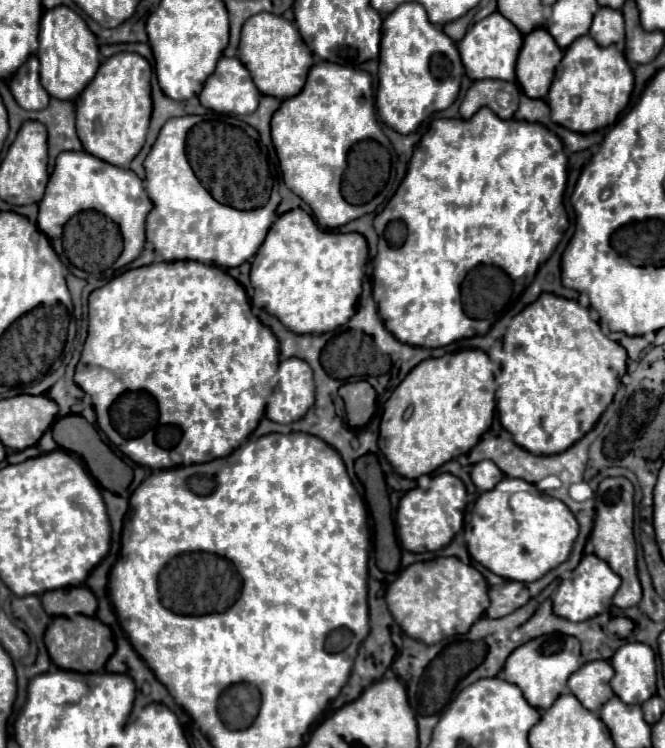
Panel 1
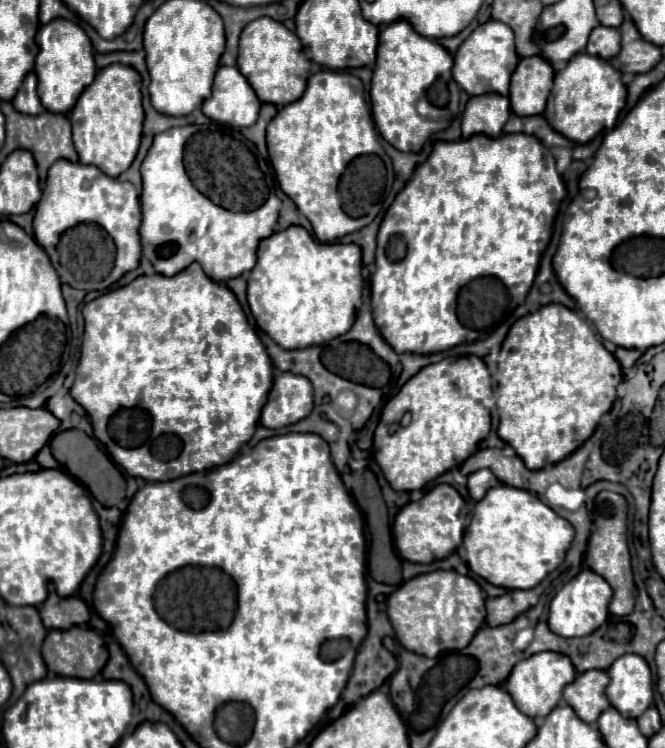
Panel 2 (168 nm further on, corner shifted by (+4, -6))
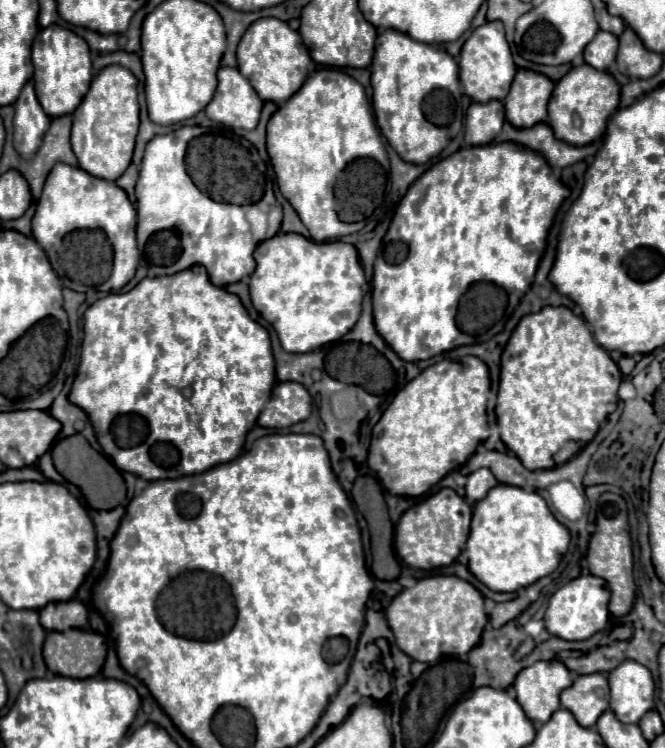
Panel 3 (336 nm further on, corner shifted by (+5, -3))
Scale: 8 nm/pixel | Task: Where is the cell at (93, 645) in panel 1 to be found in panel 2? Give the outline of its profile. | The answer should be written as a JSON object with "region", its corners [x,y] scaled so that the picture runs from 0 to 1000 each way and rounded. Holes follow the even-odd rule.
{"region":[[[104,840],[104,845],[86,845],[74,842],[71,853],[65,858],[65,882],[71,893],[92,904],[110,904],[110,906],[143,906],[158,885],[164,880],[164,872],[158,866],[155,853],[137,842],[137,840]]]}

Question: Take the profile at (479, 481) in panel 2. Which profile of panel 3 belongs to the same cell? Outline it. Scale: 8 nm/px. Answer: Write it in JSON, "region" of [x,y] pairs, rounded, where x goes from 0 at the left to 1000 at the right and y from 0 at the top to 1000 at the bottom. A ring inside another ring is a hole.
{"region":[[[719,627],[716,632],[704,635],[704,646],[701,646],[701,670],[704,672],[716,672],[722,667],[731,664],[734,654],[746,651],[749,643],[746,638],[737,632],[737,627]]]}

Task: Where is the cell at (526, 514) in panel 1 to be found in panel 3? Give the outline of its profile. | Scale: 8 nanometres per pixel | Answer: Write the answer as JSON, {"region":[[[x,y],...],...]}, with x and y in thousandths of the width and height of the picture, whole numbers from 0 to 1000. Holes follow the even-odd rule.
{"region":[[[746,648],[713,675],[710,705],[701,723],[704,761],[734,787],[773,793],[827,769],[842,755],[854,726],[854,707],[836,697],[809,659],[770,648]]]}

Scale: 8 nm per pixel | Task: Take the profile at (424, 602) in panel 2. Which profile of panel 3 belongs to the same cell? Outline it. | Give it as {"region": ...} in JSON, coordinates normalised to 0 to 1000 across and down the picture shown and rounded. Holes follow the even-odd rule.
{"region":[[[683,769],[632,774],[623,785],[592,798],[580,825],[598,865],[620,881],[638,886],[653,886],[665,876],[704,873],[719,862],[725,841],[734,833],[725,795],[704,777]]]}

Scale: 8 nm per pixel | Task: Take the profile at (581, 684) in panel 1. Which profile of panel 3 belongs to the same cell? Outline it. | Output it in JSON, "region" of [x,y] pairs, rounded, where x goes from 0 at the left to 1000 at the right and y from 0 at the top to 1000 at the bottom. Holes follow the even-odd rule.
{"region":[[[905,900],[872,902],[860,918],[848,921],[842,937],[875,972],[893,972],[899,959],[914,948],[914,926],[914,910]]]}

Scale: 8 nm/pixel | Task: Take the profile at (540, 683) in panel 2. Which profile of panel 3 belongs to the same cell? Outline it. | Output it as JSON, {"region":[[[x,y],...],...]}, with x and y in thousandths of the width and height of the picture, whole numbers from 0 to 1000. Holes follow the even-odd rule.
{"region":[[[809,884],[779,900],[773,924],[794,961],[821,967],[842,948],[842,926],[854,916],[860,902],[842,884]]]}

